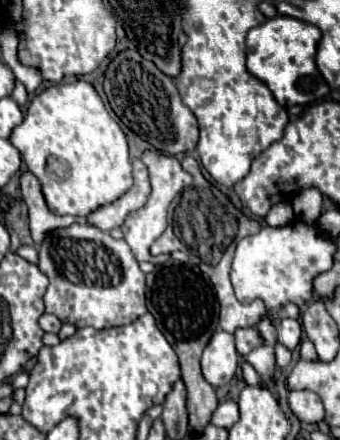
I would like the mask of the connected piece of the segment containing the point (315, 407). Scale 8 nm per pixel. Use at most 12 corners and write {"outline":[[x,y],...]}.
{"outline":[[290,391],[288,403],[302,423],[320,423],[324,407],[312,391]]}

